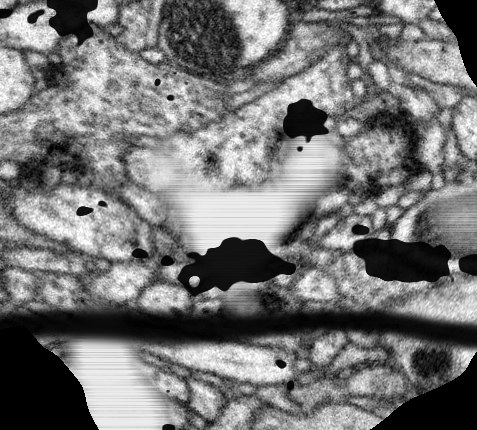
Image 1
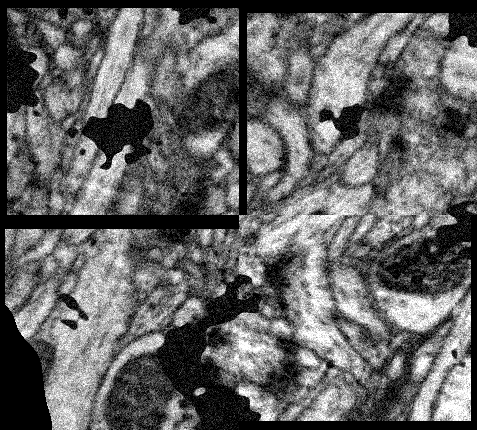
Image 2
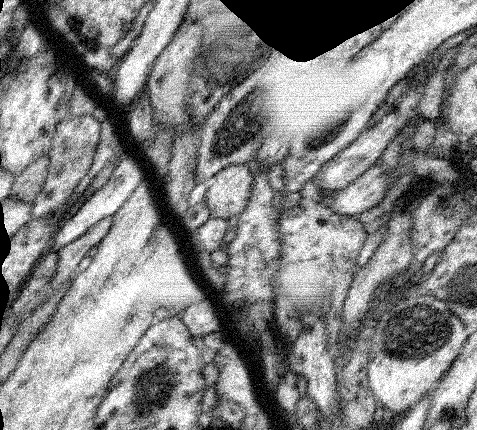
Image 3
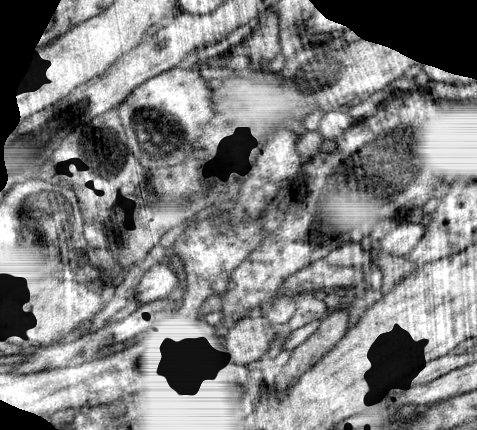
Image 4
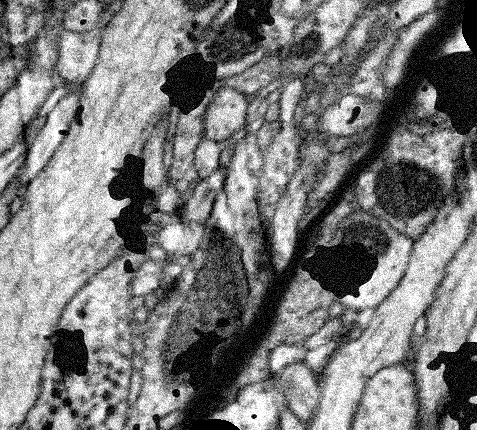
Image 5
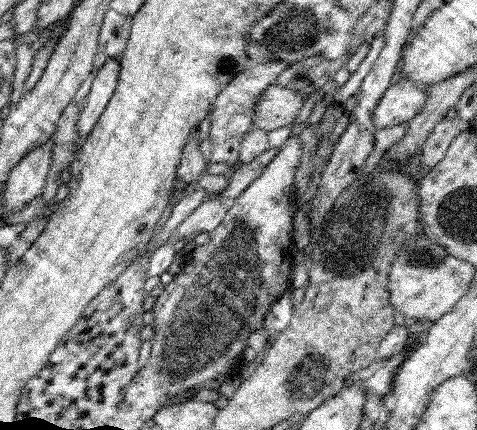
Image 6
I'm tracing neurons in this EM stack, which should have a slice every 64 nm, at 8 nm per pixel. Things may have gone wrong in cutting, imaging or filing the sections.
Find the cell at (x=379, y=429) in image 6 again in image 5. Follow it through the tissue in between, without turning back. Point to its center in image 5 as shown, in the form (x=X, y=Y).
(x=300, y=385)

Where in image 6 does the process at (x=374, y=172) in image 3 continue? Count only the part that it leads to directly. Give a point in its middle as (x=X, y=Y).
(x=402, y=103)

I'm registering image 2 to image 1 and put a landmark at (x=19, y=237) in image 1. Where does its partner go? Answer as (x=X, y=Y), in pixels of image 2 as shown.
(x=333, y=34)

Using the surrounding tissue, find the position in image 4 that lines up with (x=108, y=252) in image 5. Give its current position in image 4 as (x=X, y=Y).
(x=421, y=267)

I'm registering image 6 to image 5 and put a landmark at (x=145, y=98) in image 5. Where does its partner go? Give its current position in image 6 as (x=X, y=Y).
(x=177, y=79)

